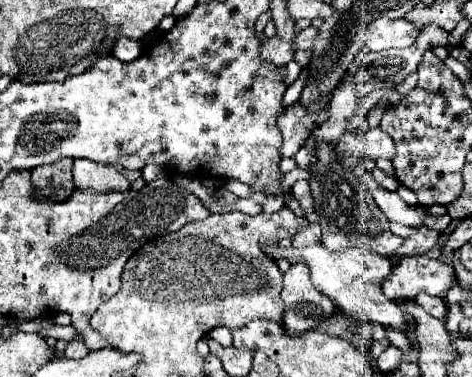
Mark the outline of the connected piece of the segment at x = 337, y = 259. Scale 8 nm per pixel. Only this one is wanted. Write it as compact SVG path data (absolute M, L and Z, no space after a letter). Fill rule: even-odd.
M314 244L314 246L306 246L306 248L268 246L268 248L264 248L264 252L268 256L272 256L274 260L286 258L292 264L306 262L310 266L310 278L312 278L314 286L328 298L332 296L336 306L342 312L348 312L348 316L354 316L356 320L364 320L364 316L366 316L372 322L378 322L386 328L398 330L398 332L406 332L410 328L410 322L408 322L406 314L402 312L402 308L396 302L388 300L380 286L384 276L388 276L388 272L392 270L390 258L368 252L364 248L348 248L344 252L332 252L332 250L326 250L322 244Z

